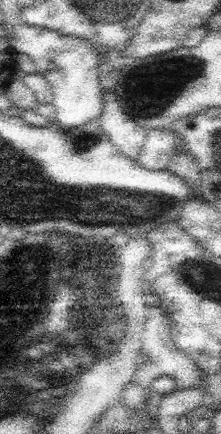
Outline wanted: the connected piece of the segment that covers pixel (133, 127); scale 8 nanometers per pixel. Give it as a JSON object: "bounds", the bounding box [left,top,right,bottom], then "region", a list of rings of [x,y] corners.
{"bounds":[98,84,150,162],"region":[[[104,84],[104,100],[106,100],[106,104],[98,118],[100,128],[106,132],[106,136],[112,140],[112,144],[122,154],[126,154],[128,158],[132,158],[136,162],[138,154],[142,150],[142,144],[144,144],[144,138],[150,130],[144,126],[138,126],[126,114],[126,110],[122,110],[122,104],[118,104],[114,92],[108,90],[108,84]]]}

